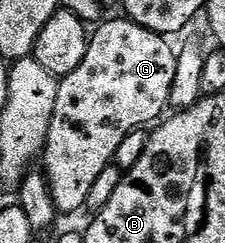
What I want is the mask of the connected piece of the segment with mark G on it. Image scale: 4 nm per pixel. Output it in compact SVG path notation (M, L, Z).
M127 17L120 18L106 18L90 34L83 61L57 85L55 113L43 152L43 174L62 216L85 207L99 173L116 160L113 158L125 138L140 127L156 124L169 107L177 64L175 47L166 36L151 33Z

